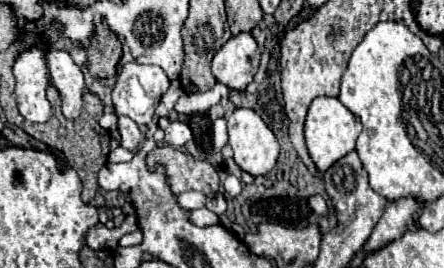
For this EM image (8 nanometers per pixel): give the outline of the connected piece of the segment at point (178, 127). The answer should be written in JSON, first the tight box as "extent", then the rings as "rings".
{"extent":[164,120,192,148],"rings":[[[180,120],[170,122],[170,126],[168,126],[164,132],[166,132],[166,136],[164,136],[166,144],[170,144],[170,146],[174,146],[174,148],[182,148],[182,146],[192,138],[190,126],[184,124],[184,122],[180,122]]]}

